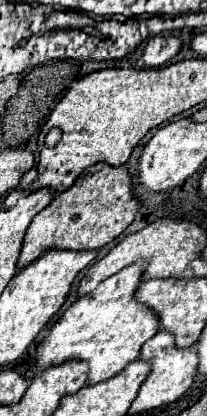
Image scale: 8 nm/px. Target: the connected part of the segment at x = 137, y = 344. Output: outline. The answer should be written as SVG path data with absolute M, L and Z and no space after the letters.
M132 263L132 267L124 267L116 275L108 277L102 285L98 285L92 293L80 297L72 303L64 317L54 323L50 335L38 345L38 367L60 365L68 359L82 359L90 365L88 385L110 379L120 373L128 363L138 359L142 345L160 331L160 321L156 313L134 299L138 285L142 283L144 269L148 263Z

